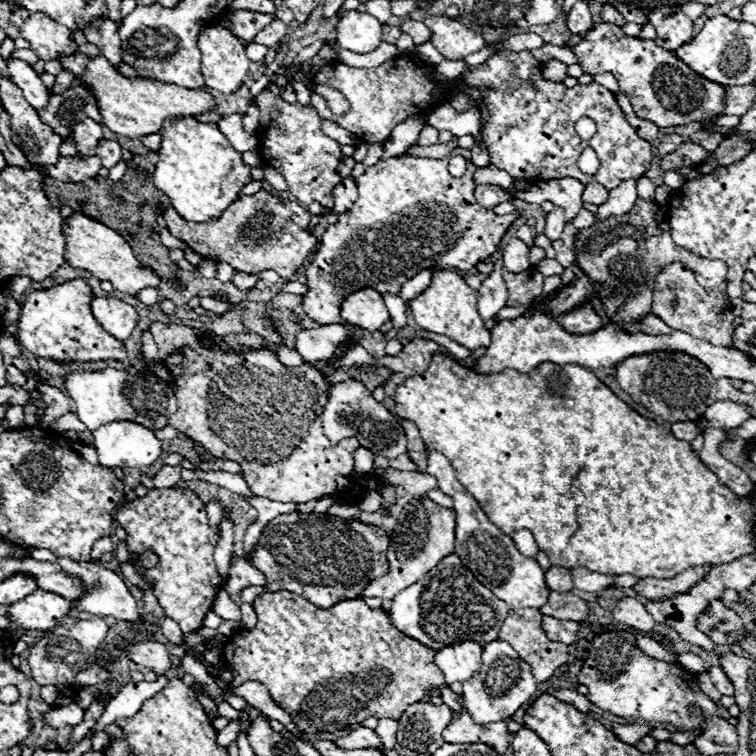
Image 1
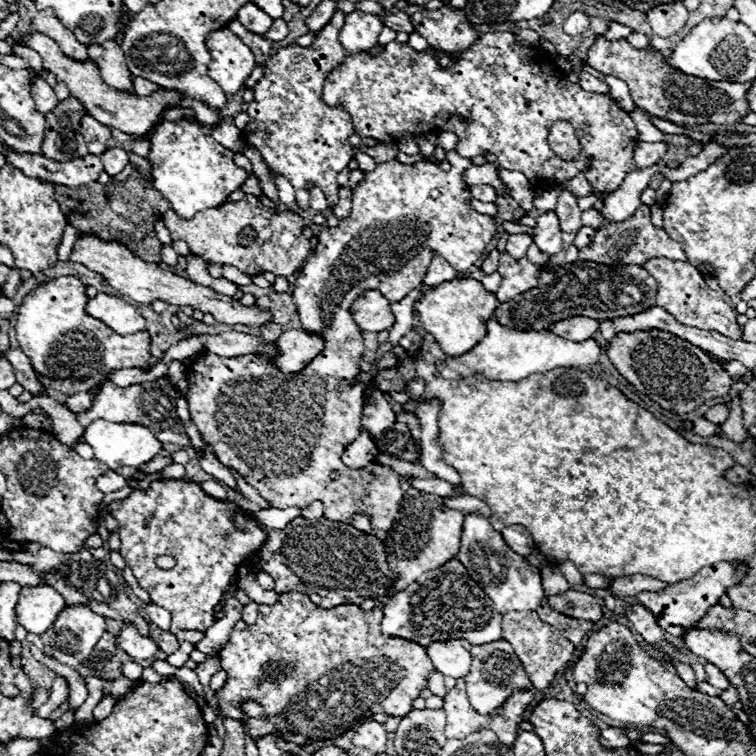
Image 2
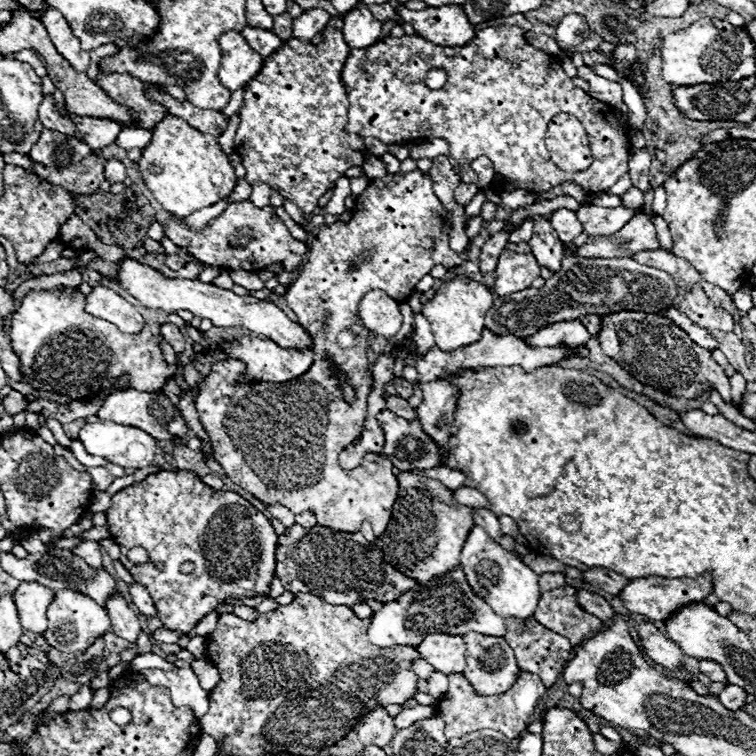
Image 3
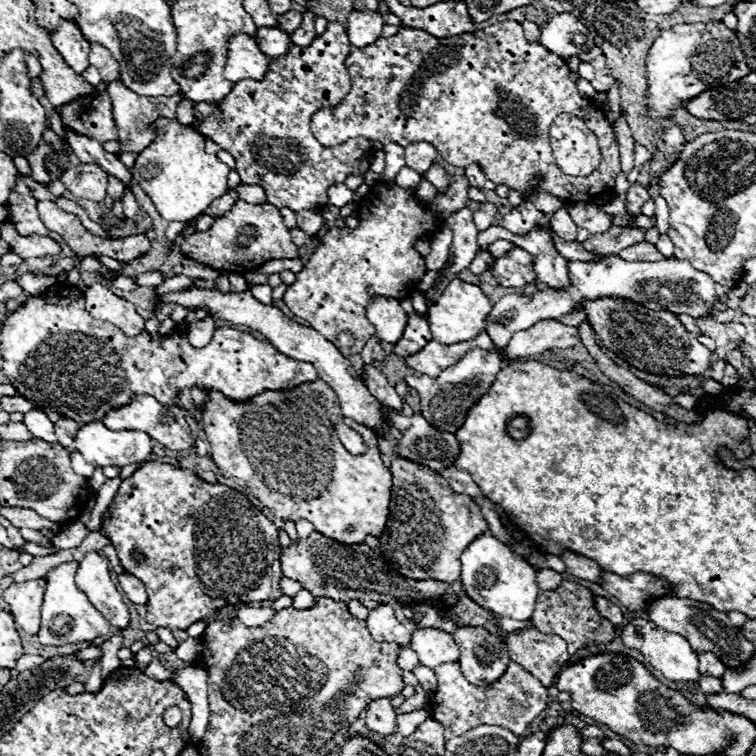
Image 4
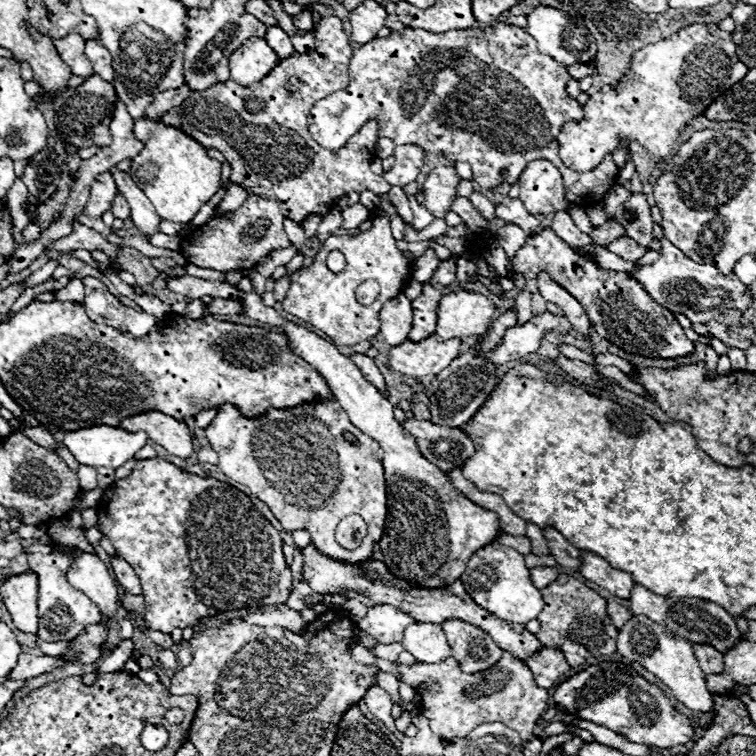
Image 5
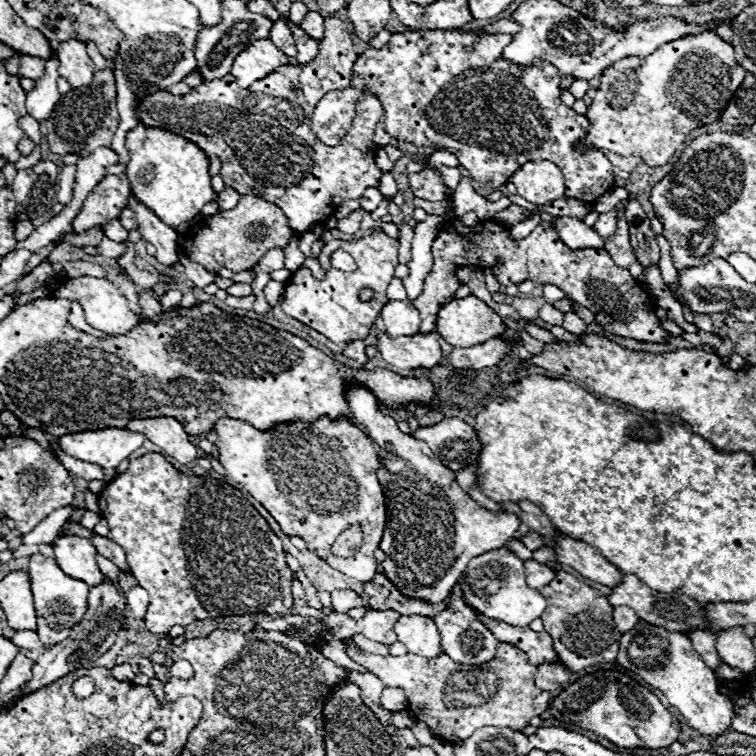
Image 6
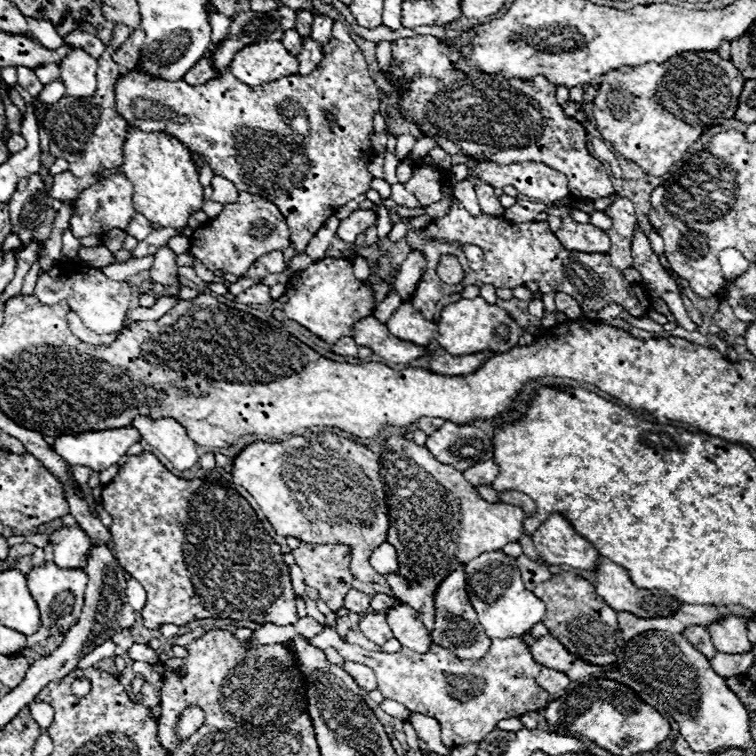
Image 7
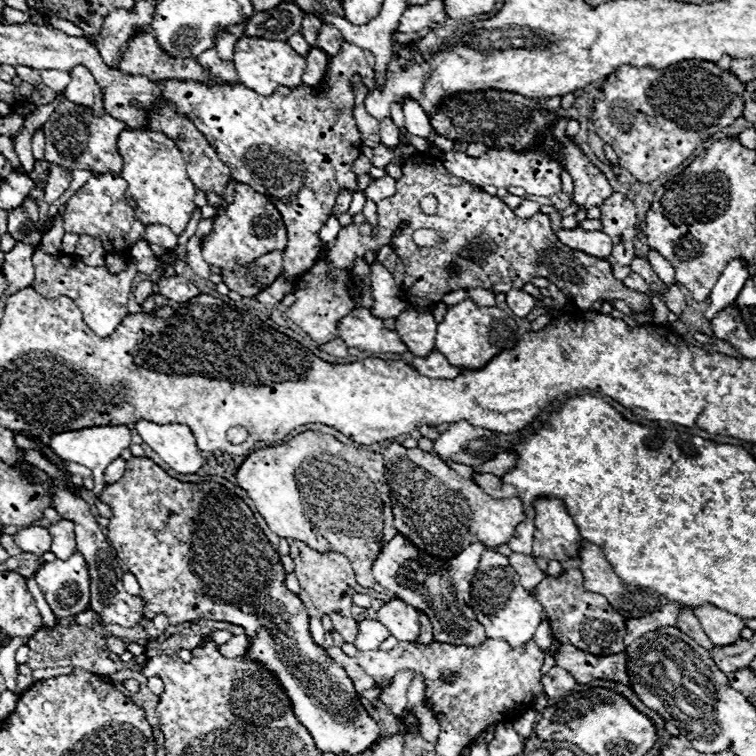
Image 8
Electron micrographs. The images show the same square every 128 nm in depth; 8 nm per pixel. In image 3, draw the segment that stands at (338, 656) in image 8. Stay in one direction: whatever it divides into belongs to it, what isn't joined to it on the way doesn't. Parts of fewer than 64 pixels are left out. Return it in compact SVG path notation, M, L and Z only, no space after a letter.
M376 706L366 716L359 718L353 729L357 732L362 744L378 746L378 748L384 748L386 744L390 744L396 734L394 718L388 716L384 706Z

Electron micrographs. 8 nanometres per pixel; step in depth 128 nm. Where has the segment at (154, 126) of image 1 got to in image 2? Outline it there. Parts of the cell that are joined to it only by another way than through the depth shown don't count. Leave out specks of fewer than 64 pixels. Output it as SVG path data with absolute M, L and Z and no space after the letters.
M30 32L26 36L22 36L18 40L18 44L32 48L40 54L40 58L44 60L44 68L56 76L58 82L64 82L70 90L70 96L74 96L84 108L86 114L90 114L92 118L96 118L98 122L110 126L110 128L118 128L120 132L126 132L130 136L140 136L150 132L156 124L158 118L162 114L162 110L166 110L168 104L176 104L178 100L178 90L158 90L150 96L130 96L130 94L122 94L110 86L106 86L98 74L98 66L94 62L74 62L70 58L66 58L58 46L54 44L52 38L46 38L46 34L38 34L38 32Z

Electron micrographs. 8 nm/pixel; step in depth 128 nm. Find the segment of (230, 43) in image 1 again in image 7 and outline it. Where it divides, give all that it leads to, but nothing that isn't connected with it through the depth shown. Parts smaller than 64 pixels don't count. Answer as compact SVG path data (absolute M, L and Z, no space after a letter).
M264 40L238 50L232 58L230 72L240 82L254 88L298 74L298 58L294 58L280 40Z

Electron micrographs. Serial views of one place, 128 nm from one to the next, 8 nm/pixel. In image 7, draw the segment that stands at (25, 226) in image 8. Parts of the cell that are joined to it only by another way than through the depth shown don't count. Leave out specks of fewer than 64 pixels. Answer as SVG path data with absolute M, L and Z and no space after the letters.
M32 174L18 184L14 198L8 202L12 234L16 234L24 246L34 242L34 230L44 222L50 204L50 194L40 174Z

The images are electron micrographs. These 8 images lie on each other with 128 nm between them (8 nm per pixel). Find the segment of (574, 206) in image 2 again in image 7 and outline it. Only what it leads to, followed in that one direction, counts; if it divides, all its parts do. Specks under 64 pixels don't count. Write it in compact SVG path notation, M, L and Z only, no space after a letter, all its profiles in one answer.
M572 218L562 220L562 228L556 232L556 238L564 248L576 252L608 254L610 250L610 238L604 234L604 230L598 230L590 224L578 224Z

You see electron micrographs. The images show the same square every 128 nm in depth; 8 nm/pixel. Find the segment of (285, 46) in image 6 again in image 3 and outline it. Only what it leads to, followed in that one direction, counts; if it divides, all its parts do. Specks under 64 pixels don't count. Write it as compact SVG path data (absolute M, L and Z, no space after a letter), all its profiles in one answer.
M248 26L246 30L242 30L242 36L246 38L246 42L248 42L258 54L262 54L262 58L270 58L270 56L276 54L278 48L284 44L282 38L278 38L272 30Z

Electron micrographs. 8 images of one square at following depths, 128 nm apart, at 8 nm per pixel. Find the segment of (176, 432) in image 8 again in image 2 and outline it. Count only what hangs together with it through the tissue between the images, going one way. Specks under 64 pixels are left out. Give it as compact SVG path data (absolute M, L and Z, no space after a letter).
M158 378L154 382L144 382L144 384L134 384L128 388L118 388L110 382L106 382L98 396L94 406L88 412L78 414L78 422L82 426L90 426L90 422L104 418L108 422L126 422L126 424L142 424L152 428L154 434L166 430L166 428L174 428L178 424L178 414L176 414L176 390L170 386L170 382L166 378Z

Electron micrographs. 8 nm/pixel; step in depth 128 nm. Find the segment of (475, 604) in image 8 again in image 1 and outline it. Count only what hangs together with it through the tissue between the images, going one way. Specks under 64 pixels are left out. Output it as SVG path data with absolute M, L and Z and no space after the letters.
M428 448L428 468L426 472L434 478L438 478L438 488L454 498L454 512L456 512L456 548L454 552L460 556L460 560L470 568L474 578L478 578L488 590L494 592L496 598L504 600L510 610L518 608L542 608L548 600L548 586L544 582L544 570L538 566L534 558L522 556L512 538L508 534L502 534L482 512L478 502L462 488L462 484L456 478L456 472L452 464L436 450Z

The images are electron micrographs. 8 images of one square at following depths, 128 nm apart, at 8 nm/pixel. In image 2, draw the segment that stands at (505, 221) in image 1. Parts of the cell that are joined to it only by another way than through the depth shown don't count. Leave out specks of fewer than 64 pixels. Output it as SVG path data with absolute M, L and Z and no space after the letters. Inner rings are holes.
M454 150L446 154L446 160L452 164L452 170L448 172L430 162L400 164L392 160L378 164L378 168L366 172L364 180L354 188L350 216L342 218L338 226L324 226L318 234L318 244L302 264L292 290L292 302L304 330L324 338L322 354L318 354L304 370L298 374L282 374L270 360L258 356L222 358L216 354L200 354L186 370L190 384L190 418L202 438L212 446L216 458L224 466L236 470L262 498L272 502L274 508L306 508L312 500L320 500L328 520L350 524L352 518L360 514L372 522L374 530L390 530L394 516L398 514L404 492L400 488L400 476L390 466L370 462L362 470L350 470L340 460L344 446L354 442L360 432L364 410L364 386L356 382L360 376L358 364L364 356L364 340L362 330L350 314L350 306L358 294L366 290L380 290L392 302L402 300L424 280L432 260L432 250L436 250L436 254L456 272L464 272L482 256L484 246L496 234L496 220L478 214L468 206L470 188L464 184L462 172L470 168L472 162L458 156ZM264 402L278 412L264 410ZM332 472L338 472L338 480L330 478Z

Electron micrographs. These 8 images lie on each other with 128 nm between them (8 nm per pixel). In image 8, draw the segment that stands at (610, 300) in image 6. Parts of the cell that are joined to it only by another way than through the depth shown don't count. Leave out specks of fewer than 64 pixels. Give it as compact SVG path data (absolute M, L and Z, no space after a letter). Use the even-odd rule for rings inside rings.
M418 152L414 156L410 156L408 160L404 160L402 164L402 178L396 180L396 194L390 198L384 198L378 202L378 228L380 234L378 238L372 238L372 226L368 222L362 224L350 224L350 226L342 226L342 230L338 232L336 242L332 244L332 248L328 250L328 262L334 268L340 270L352 270L356 258L364 258L364 254L370 252L378 252L382 246L386 244L394 244L394 252L396 256L404 262L406 268L406 278L402 284L406 302L410 306L420 306L420 308L430 308L436 302L440 302L442 294L454 292L454 290L472 290L472 288L484 288L490 290L494 294L506 294L512 288L522 288L526 282L530 282L532 278L548 278L552 284L556 284L578 308L590 310L590 306L596 300L610 300L610 298L618 298L624 300L628 304L628 308L634 314L644 314L644 312L652 312L652 302L646 294L636 292L626 288L620 280L616 280L612 276L612 268L608 260L600 260L600 258L588 258L586 254L572 250L568 246L564 246L556 232L550 226L550 218L542 212L534 214L532 218L518 218L498 196L490 196L486 194L480 186L474 186L470 182L462 182L462 178L454 178L444 164L438 158L432 158L430 154ZM426 194L434 194L438 198L438 214L434 216L426 216L420 212L420 200ZM400 220L410 220L410 228L408 230L398 230L394 234L394 228ZM418 228L432 228L436 230L444 240L436 246L416 246L412 242L412 232Z

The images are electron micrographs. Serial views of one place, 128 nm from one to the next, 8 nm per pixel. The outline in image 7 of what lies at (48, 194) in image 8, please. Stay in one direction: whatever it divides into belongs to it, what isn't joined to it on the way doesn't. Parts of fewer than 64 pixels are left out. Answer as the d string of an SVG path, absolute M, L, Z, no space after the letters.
M66 170L66 172L62 172L62 174L58 174L58 176L52 178L50 196L52 196L54 200L60 200L60 202L64 202L64 200L70 202L70 200L78 198L78 194L80 194L84 188L88 188L90 184L94 184L94 182L98 182L98 174L76 178L70 170Z

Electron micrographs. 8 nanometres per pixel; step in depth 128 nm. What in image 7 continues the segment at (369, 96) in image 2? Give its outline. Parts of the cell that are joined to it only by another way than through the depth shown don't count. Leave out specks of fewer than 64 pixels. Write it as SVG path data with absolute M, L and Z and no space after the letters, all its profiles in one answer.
M412 36L412 38L398 38L392 42L392 78L400 80L404 74L410 80L410 92L402 98L398 90L398 100L402 106L402 112L414 120L414 124L424 132L424 136L446 136L448 140L436 140L438 146L448 150L450 154L464 154L474 156L480 160L494 160L498 164L508 162L522 162L522 160L534 160L544 162L550 168L562 172L568 178L568 190L570 196L576 196L580 200L600 200L614 194L610 176L604 168L604 164L596 158L592 158L586 150L586 130L584 126L568 118L562 110L562 106L556 102L556 86L548 82L546 78L538 76L534 82L518 82L508 78L494 78L486 74L462 74L454 70L454 64L458 62L458 52L444 48L444 44L436 36Z

